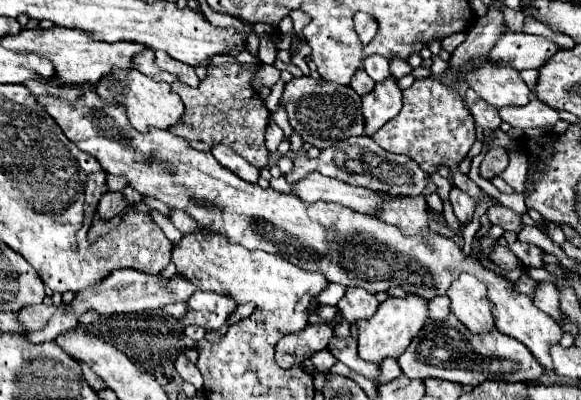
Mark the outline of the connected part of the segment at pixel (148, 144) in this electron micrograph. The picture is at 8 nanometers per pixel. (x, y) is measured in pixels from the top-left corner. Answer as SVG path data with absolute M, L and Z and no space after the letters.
M26 81L24 85L56 119L64 135L76 143L80 151L96 157L108 175L128 177L130 187L140 195L160 199L174 209L186 211L200 227L212 229L212 233L224 233L232 243L246 249L262 249L280 255L300 269L324 273L332 283L362 287L370 293L402 287L428 301L446 295L450 283L460 273L478 277L488 289L496 327L504 335L524 343L546 371L554 371L550 347L562 339L560 325L544 311L536 309L528 295L516 293L510 281L504 281L492 269L484 269L480 261L464 259L462 249L450 239L432 231L422 237L404 237L394 225L356 213L344 205L328 201L304 203L300 197L276 193L272 187L262 189L260 185L246 183L224 169L212 153L190 149L182 137L176 137L170 131L136 131L126 117L124 105L110 105L96 93L80 93L78 89L52 87L40 81Z

